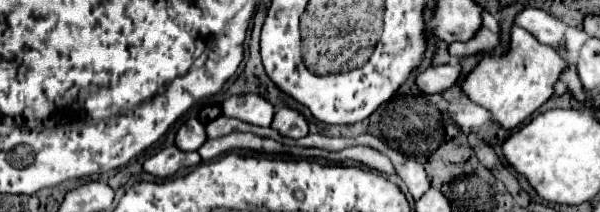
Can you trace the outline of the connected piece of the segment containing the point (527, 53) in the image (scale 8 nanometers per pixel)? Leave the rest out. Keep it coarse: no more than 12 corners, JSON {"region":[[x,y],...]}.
{"region":[[513,25],[459,81],[503,129],[553,95],[565,61]]}

